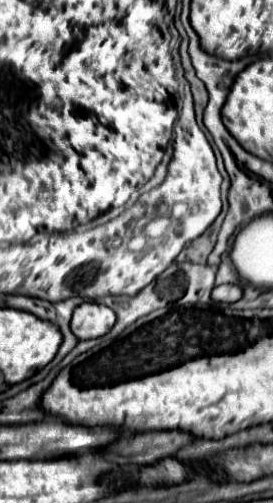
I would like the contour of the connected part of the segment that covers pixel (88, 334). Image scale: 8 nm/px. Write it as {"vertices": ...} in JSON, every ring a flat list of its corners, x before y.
{"vertices":[[85,301,73,311,73,333,79,339,97,339,111,331,117,315,107,305]]}

